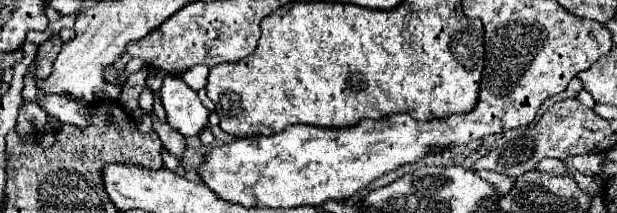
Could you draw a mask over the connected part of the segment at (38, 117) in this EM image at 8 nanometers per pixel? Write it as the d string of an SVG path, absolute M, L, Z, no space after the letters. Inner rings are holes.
M24 101L24 105L20 107L20 115L18 115L18 123L16 123L16 131L26 137L30 133L40 131L46 125L46 111L42 111L36 103L28 103Z

